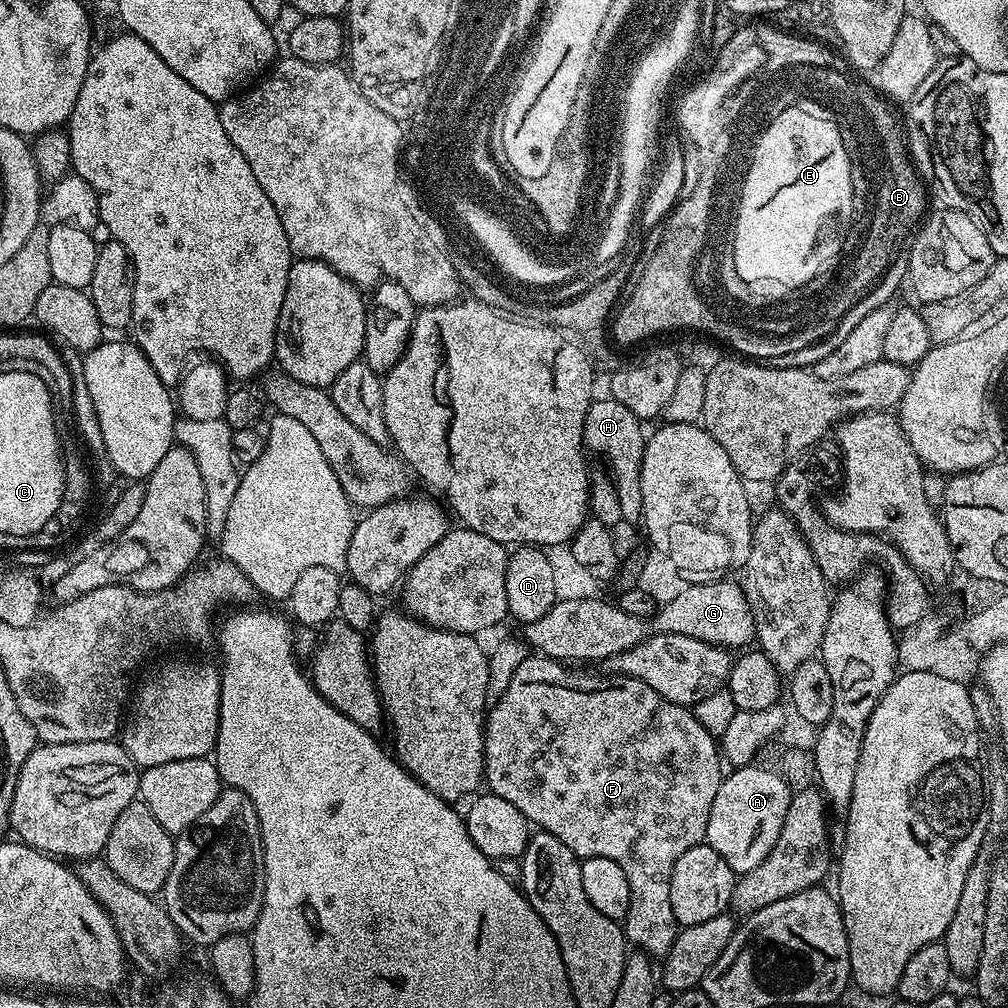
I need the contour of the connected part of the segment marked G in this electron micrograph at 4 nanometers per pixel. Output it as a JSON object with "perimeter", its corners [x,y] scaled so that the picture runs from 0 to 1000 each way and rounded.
{"perimeter":[[[726,573],[701,576],[698,579],[682,578],[677,589],[660,598],[657,605],[659,615],[663,618],[660,619],[662,626],[681,629],[681,633],[692,633],[723,645],[741,644],[750,634],[750,618],[741,589]]]}

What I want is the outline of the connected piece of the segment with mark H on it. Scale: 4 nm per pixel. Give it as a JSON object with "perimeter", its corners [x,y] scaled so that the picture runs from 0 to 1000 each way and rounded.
{"perimeter":[[[606,395],[588,396],[587,402],[581,407],[579,416],[579,442],[584,449],[592,448],[603,455],[602,467],[605,469],[613,498],[617,502],[617,510],[622,519],[634,521],[638,510],[637,474],[635,473],[635,459],[638,457],[638,448],[641,438],[640,422],[617,403],[617,399]]]}

